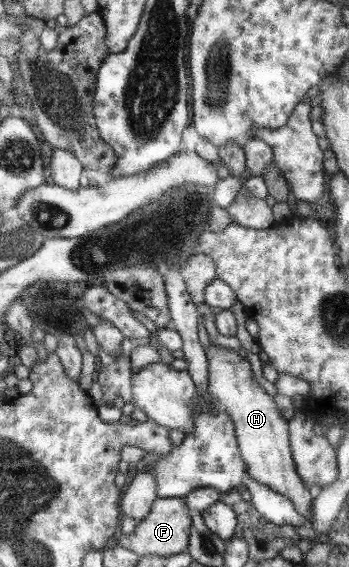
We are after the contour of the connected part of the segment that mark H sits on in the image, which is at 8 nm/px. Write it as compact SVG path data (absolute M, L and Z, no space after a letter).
M210 342L206 355L209 395L215 397L218 408L227 412L233 420L239 451L242 452L242 458L246 462L247 472L259 483L287 496L289 501L293 501L295 509L310 521L313 515L311 503L314 498L307 490L306 482L299 475L297 464L293 463L294 457L291 457L291 449L289 449L290 433L287 433L290 429L287 429L285 417L279 415L273 397L269 397L259 383L253 383L251 365L242 351L217 347Z

